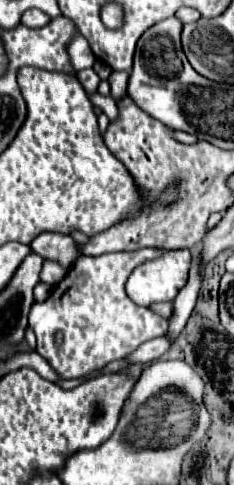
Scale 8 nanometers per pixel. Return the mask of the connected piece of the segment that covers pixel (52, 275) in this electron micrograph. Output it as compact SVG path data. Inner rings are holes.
M45 260L43 263L40 279L49 285L56 285L66 275L67 270L62 268L59 263L51 260Z

